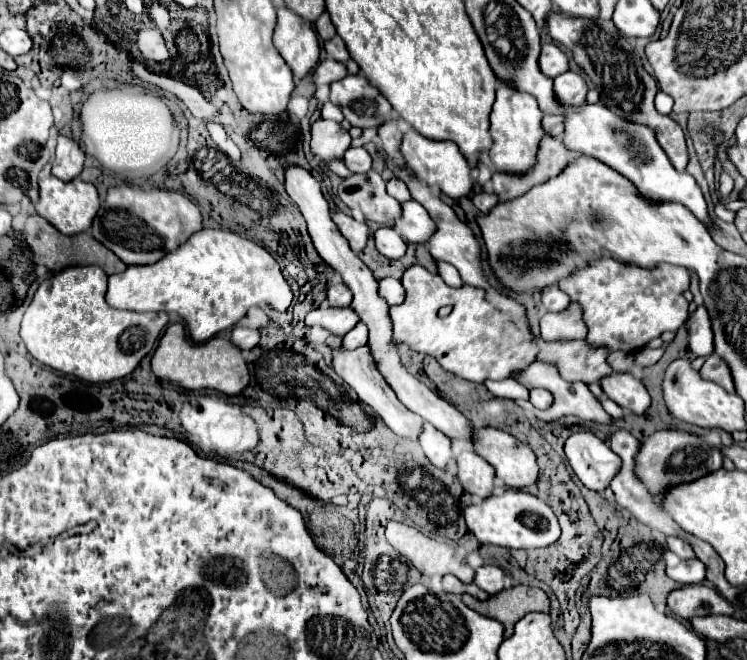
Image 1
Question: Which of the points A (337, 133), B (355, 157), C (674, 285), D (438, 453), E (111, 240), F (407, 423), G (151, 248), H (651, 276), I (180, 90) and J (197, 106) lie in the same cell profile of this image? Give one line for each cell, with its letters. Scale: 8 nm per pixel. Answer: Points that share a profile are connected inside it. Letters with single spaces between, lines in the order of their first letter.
A
B
C H
D
E G
F
I J

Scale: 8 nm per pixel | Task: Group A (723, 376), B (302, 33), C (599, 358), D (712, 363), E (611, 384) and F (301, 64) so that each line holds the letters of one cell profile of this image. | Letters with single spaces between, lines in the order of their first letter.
A D
B F
C
E

